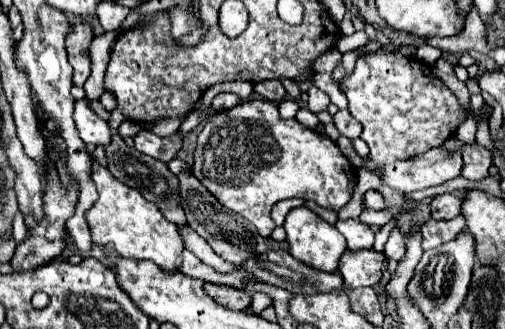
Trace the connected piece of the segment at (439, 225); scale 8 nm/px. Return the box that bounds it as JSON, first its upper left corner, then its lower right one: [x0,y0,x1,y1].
[420,214,466,250]

